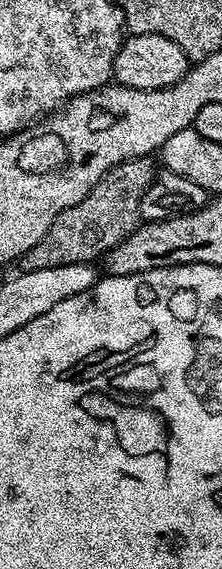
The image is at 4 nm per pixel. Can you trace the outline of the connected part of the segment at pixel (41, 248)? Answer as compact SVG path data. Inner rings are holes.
M133 157L130 161L122 161L115 169L109 169L100 183L96 183L96 187L92 187L92 191L88 191L88 195L84 195L80 203L76 203L76 207L68 207L60 211L60 215L56 215L52 227L48 227L48 232L44 234L44 239L40 239L40 243L36 243L32 251L20 258L21 272L44 271L44 267L64 267L81 261L90 263L95 260L93 257L101 258L112 247L128 239L128 235L132 235L132 231L136 231L142 221L142 197L156 176L152 162L150 157Z

